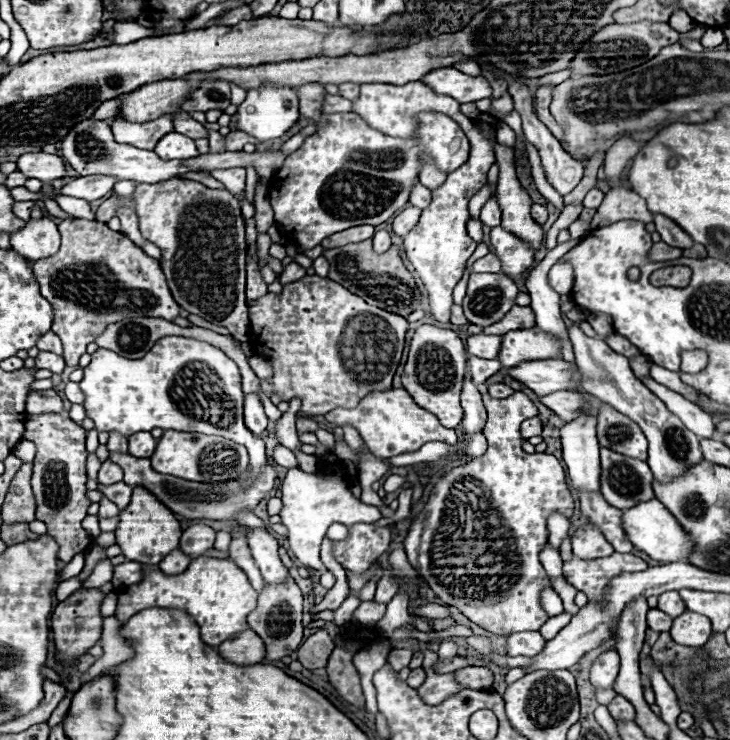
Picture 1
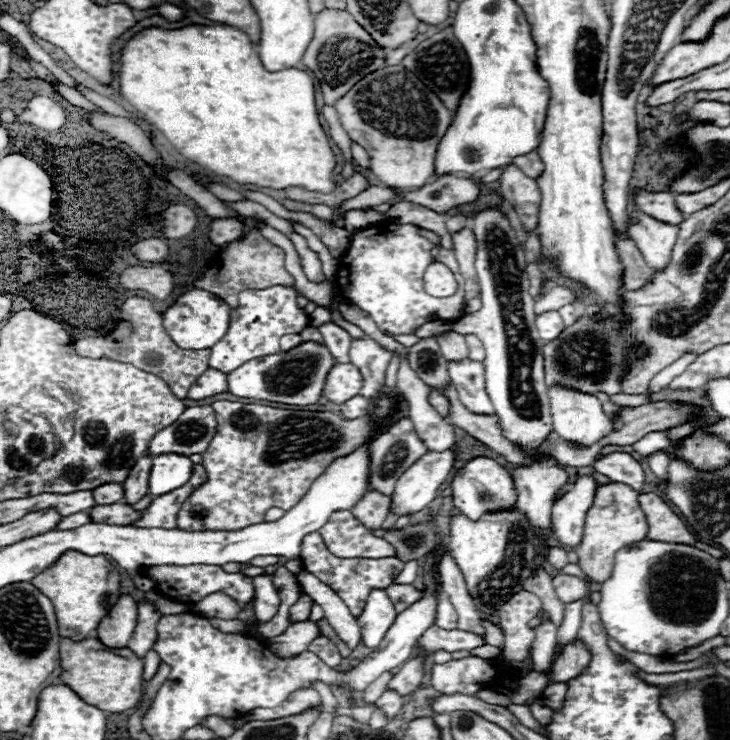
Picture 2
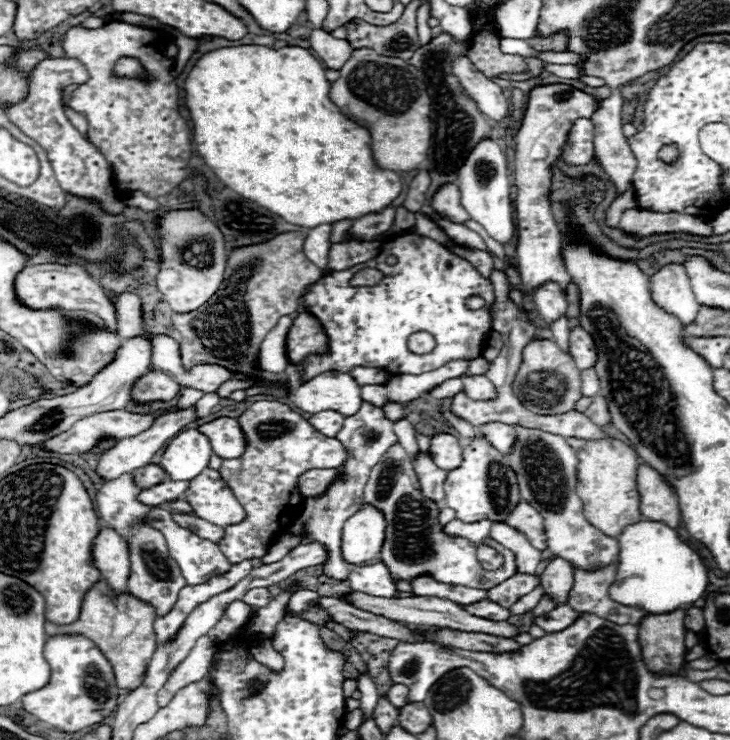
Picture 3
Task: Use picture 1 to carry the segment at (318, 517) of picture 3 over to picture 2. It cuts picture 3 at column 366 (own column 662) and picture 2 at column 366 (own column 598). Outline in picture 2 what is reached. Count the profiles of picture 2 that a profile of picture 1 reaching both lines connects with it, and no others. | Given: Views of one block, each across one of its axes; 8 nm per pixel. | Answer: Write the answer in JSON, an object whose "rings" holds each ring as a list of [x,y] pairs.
{"rings":[[[360,338],[352,342],[350,362],[356,368],[360,368],[362,378],[364,378],[360,396],[370,400],[384,388],[384,372],[390,364],[390,358],[392,354],[370,338]]]}

